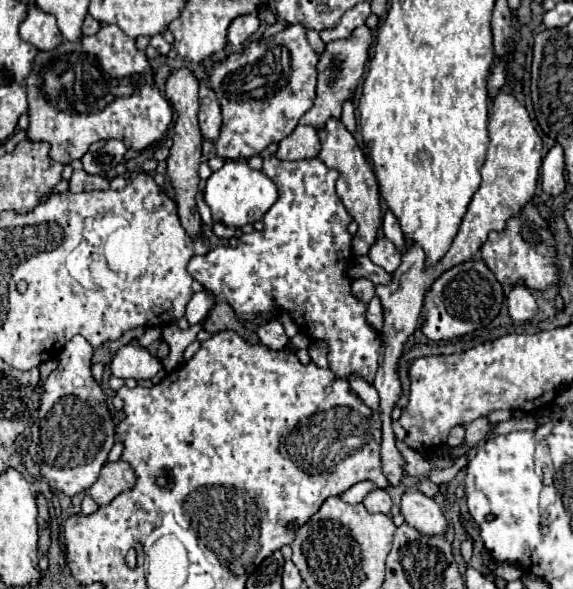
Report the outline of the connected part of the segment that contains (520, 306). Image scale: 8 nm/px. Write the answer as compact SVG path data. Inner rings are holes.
M514 286L506 298L510 318L516 322L528 322L538 314L538 304L526 286Z

